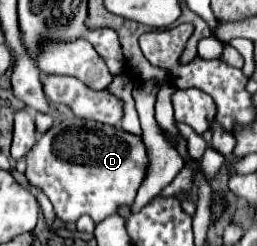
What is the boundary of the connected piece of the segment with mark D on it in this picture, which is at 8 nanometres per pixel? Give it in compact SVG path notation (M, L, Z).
M65 117L55 121L55 129L37 139L25 161L27 181L47 195L63 223L77 223L81 215L89 215L99 223L115 215L119 207L133 203L139 185L147 177L149 155L139 135L91 119Z

